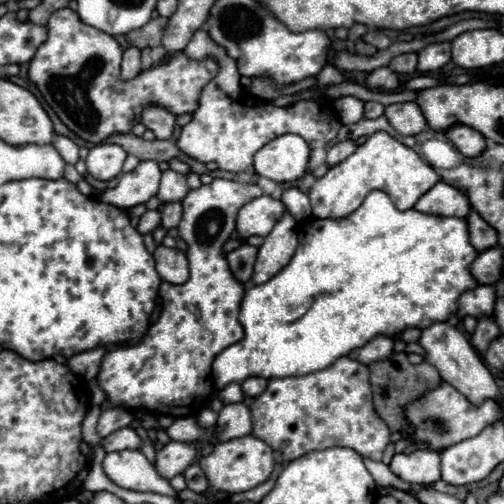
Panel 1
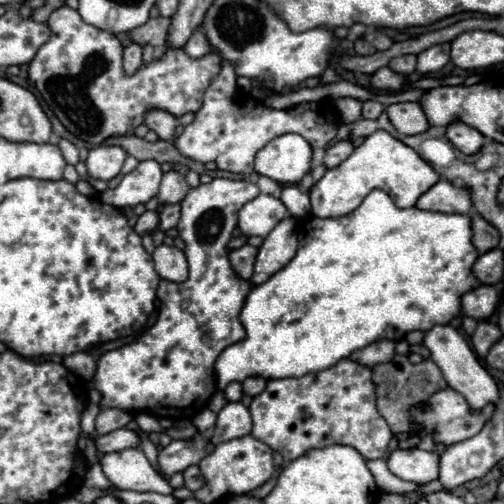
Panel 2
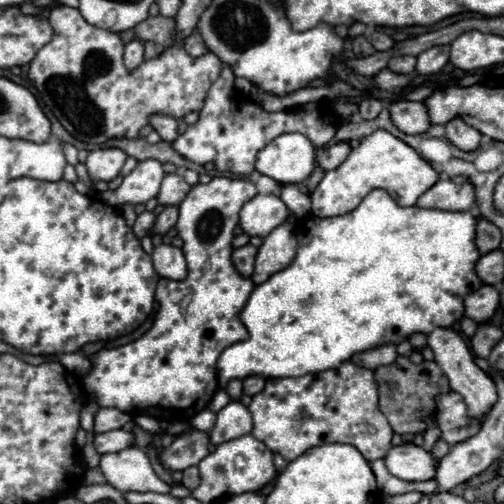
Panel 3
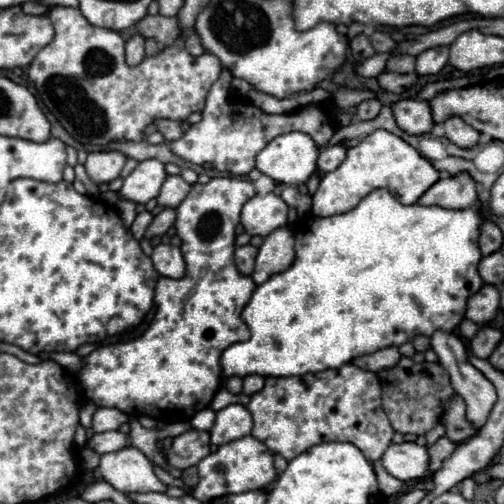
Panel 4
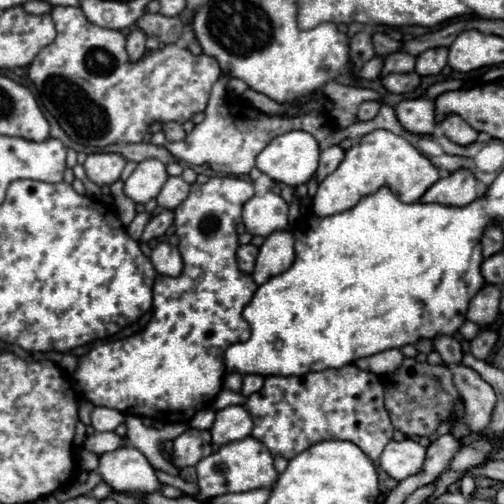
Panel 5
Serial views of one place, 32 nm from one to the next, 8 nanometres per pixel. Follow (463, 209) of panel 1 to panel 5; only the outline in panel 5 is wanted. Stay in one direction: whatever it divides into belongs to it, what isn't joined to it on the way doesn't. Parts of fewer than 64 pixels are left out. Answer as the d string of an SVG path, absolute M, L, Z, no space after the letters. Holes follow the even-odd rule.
M470 170L452 172L440 178L434 186L426 190L420 198L422 204L442 204L442 206L468 206L478 198L478 182Z

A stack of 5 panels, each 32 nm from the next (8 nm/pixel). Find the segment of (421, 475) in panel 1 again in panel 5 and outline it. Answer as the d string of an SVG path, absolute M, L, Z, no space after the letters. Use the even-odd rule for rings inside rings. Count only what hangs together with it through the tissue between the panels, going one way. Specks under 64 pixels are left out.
M390 440L384 448L384 454L378 460L378 466L384 468L386 474L390 474L396 480L406 480L410 476L416 476L424 470L426 460L426 448L420 446L414 440L402 440L394 442Z

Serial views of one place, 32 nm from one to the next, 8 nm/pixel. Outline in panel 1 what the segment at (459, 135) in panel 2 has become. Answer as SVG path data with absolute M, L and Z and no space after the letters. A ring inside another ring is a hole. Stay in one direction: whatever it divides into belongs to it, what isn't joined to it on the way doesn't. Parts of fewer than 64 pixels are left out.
M452 126L448 132L446 132L448 140L468 158L476 158L484 152L486 148L486 140L484 136L480 136L480 132L476 132L474 128L468 128L468 126Z

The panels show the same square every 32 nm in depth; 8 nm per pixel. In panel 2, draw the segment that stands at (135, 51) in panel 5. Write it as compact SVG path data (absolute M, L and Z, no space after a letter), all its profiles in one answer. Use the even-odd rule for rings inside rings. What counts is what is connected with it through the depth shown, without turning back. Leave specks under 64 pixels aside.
M130 44L124 50L124 74L132 76L142 66L142 48L138 44Z

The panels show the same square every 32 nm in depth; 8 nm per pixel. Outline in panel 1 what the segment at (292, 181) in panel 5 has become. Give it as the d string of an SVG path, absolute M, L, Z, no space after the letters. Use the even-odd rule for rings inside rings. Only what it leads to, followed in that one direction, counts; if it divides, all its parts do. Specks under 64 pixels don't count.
M284 134L268 142L254 156L258 176L274 182L294 182L308 170L310 148L298 134Z

